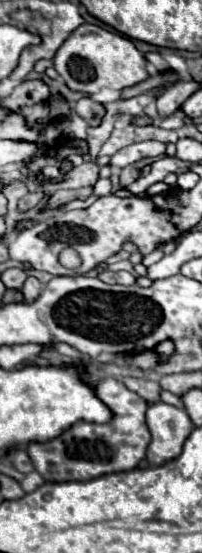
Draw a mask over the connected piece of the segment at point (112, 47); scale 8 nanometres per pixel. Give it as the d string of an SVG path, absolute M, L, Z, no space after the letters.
M82 24L70 34L70 38L54 56L54 68L70 90L86 96L92 96L102 88L124 90L144 82L150 76L146 70L144 54L136 50L136 46L126 36L108 32L96 24Z

